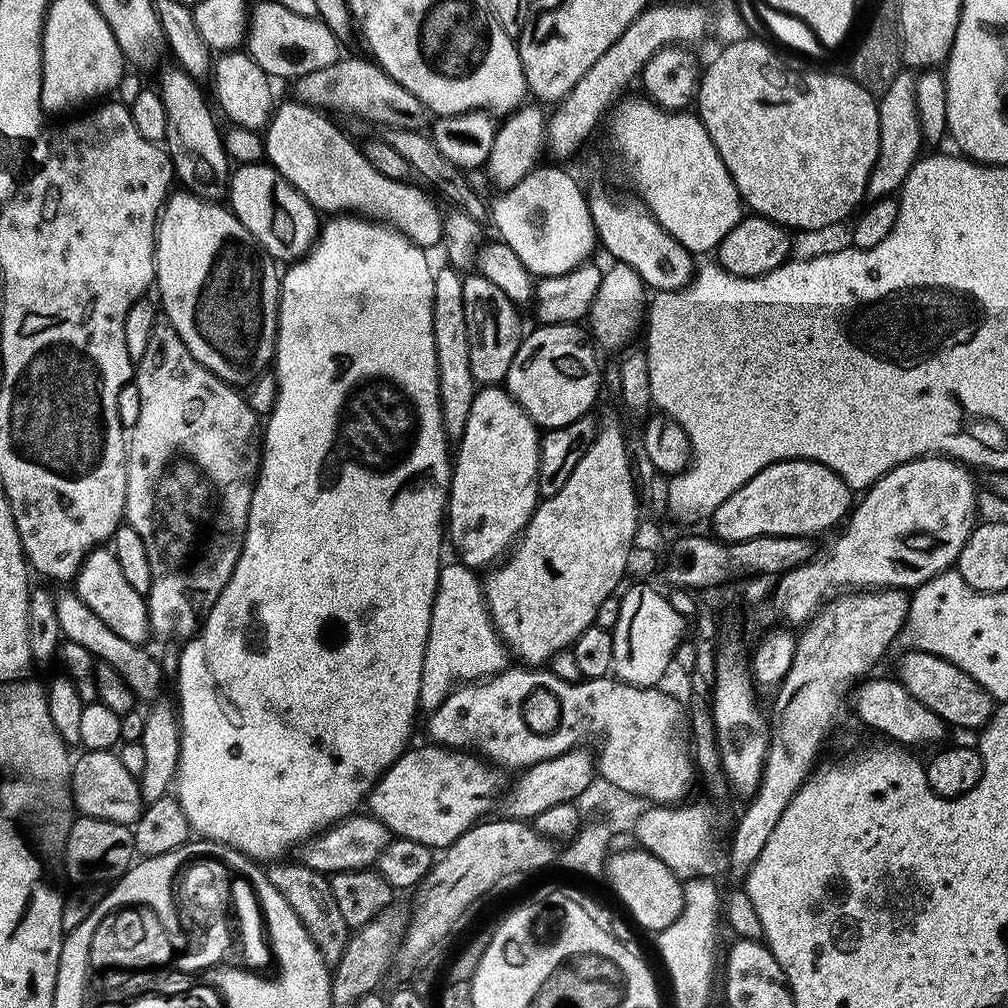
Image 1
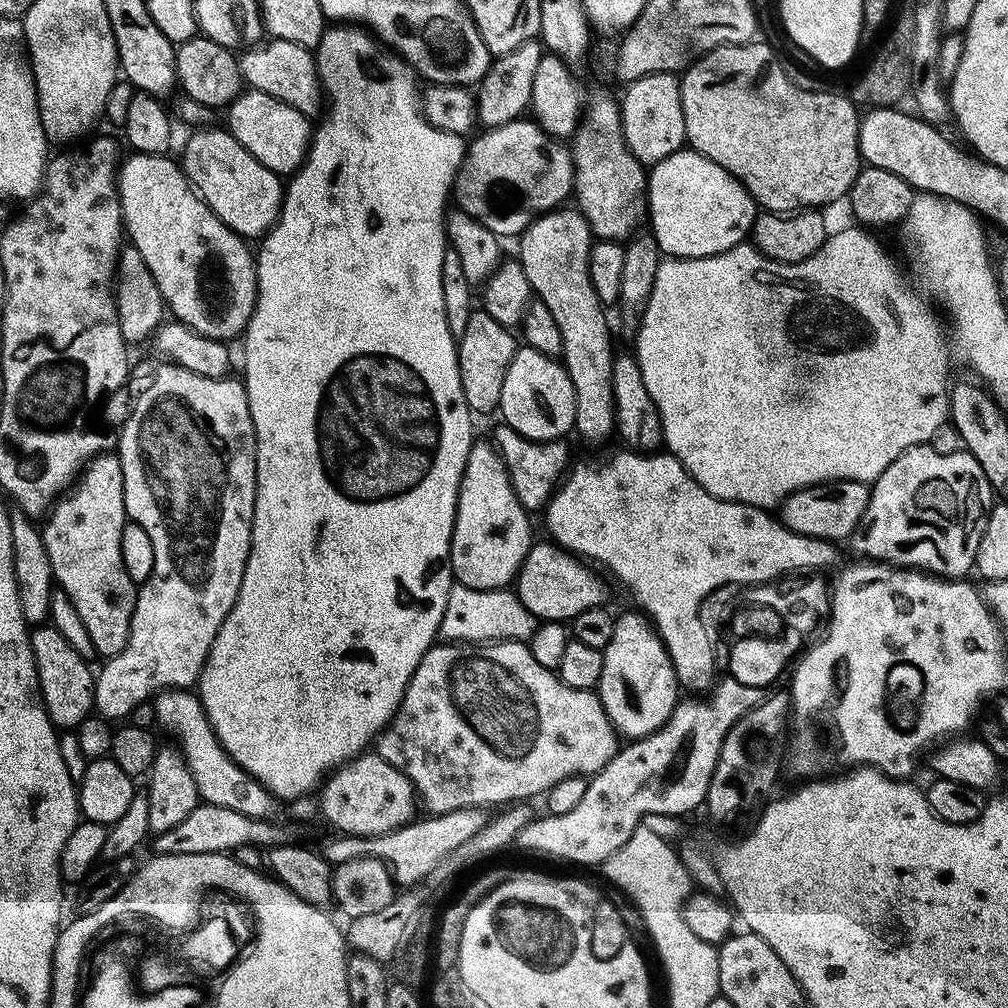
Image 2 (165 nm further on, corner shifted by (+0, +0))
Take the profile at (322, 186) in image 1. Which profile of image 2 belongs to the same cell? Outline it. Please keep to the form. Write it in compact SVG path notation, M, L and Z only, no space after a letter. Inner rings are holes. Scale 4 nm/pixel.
M244 90L227 105L227 112L227 131L238 138L238 142L242 142L242 146L246 146L246 150L250 150L250 154L262 162L262 166L277 174L291 174L303 164L310 143L310 120L293 106L288 106L269 94Z

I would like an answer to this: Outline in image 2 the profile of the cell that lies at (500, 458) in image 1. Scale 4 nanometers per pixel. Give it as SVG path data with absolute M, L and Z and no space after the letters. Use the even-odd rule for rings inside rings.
M477 439L466 458L466 466L456 499L456 521L452 527L452 574L459 583L480 591L507 589L520 572L526 554L532 549L530 513L520 504L518 494L511 485L508 468L495 447L487 440Z

